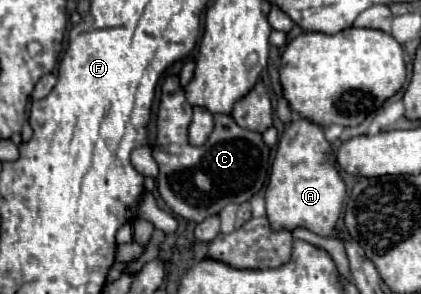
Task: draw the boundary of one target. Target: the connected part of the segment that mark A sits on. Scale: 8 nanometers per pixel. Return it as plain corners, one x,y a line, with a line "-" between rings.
297,119
285,125
265,189
267,217
271,225
287,225
289,231
307,227
321,237
331,235
347,193
339,167
329,159
331,151
333,147
325,139
321,125
309,119

